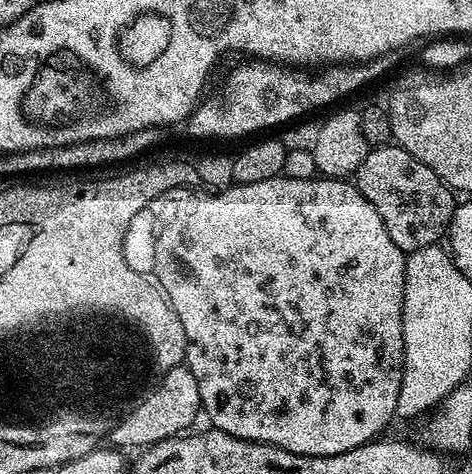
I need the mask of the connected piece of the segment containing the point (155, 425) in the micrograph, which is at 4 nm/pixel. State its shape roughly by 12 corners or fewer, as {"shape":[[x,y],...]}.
{"shape":[[188,368],[172,371],[110,442],[146,449],[182,436],[201,415]]}

